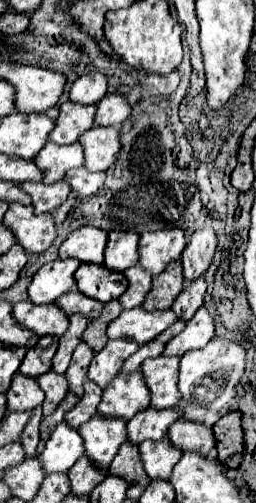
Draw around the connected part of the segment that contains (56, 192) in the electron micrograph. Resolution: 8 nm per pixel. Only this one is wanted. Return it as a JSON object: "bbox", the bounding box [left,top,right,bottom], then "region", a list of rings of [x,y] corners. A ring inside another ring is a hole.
{"bbox":[21,181,71,213],"region":[[[25,181],[21,185],[23,191],[27,191],[33,199],[33,209],[37,213],[51,213],[53,209],[57,209],[71,193],[71,187],[67,181],[57,181],[51,185],[45,183],[33,183],[33,181]]]}

